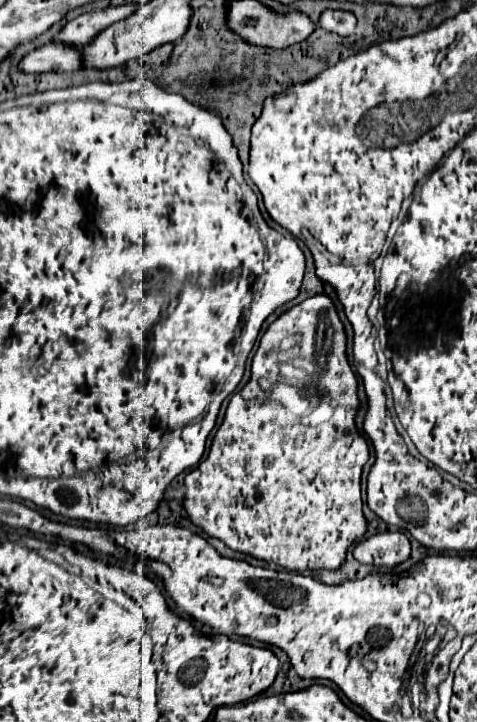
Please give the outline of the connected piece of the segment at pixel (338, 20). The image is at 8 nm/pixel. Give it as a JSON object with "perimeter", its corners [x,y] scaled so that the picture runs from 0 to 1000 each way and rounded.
{"perimeter":[[[679,14],[671,19],[671,36],[679,42],[692,42],[700,47],[713,47],[713,50],[730,50],[738,47],[742,36],[746,36],[746,25],[738,17],[725,17],[725,14]]]}

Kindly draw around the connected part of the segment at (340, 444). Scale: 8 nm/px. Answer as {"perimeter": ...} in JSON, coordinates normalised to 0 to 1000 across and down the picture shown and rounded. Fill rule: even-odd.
{"perimeter":[[[658,407],[658,410],[650,410],[650,413],[642,413],[642,416],[637,416],[637,418],[629,418],[629,421],[621,421],[621,424],[612,424],[612,427],[608,427],[608,429],[600,429],[600,432],[595,432],[595,435],[591,435],[591,440],[583,440],[583,443],[579,443],[579,446],[570,446],[570,452],[566,452],[566,454],[562,454],[562,460],[558,460],[558,463],[553,463],[553,465],[549,465],[549,471],[545,471],[545,479],[541,479],[541,485],[537,485],[537,490],[532,490],[532,499],[528,499],[528,521],[524,521],[524,526],[520,526],[520,532],[516,532],[516,535],[512,535],[512,537],[507,537],[507,540],[503,540],[503,543],[495,543],[495,546],[491,546],[491,548],[486,548],[486,551],[482,551],[482,557],[478,557],[478,565],[474,565],[474,576],[470,576],[470,582],[465,582],[465,587],[461,587],[461,593],[457,593],[457,596],[453,596],[453,601],[449,601],[449,609],[444,609],[444,618],[440,618],[440,629],[436,629],[436,634],[432,634],[432,637],[428,637],[428,640],[419,640],[419,643],[415,643],[415,645],[411,645],[411,648],[407,648],[407,651],[398,651],[398,654],[394,654],[394,657],[390,657],[390,662],[386,662],[386,676],[390,676],[390,679],[386,679],[386,706],[390,706],[390,709],[392,709],[392,711],[394,711],[394,713],[396,713],[396,716],[398,716],[398,720],[403,720],[403,723],[407,723],[407,726],[411,726],[411,729],[415,729],[415,731],[423,731],[423,734],[428,734],[428,737],[432,737],[432,740],[440,740],[440,742],[453,742],[453,745],[457,745],[457,748],[465,748],[465,751],[470,751],[470,753],[474,753],[474,756],[478,756],[478,759],[486,759],[486,762],[499,762],[499,765],[512,765],[512,767],[524,767],[524,770],[532,770],[532,773],[541,773],[541,776],[558,776],[558,778],[579,778],[579,781],[587,781],[587,784],[591,784],[591,787],[600,787],[600,789],[616,789],[616,792],[637,792],[637,789],[709,789],[709,787],[713,787],[713,784],[717,784],[717,778],[721,778],[721,776],[725,776],[725,765],[730,765],[730,759],[734,759],[734,756],[738,756],[738,753],[742,753],[742,751],[751,751],[751,748],[759,748],[759,745],[763,745],[763,742],[767,742],[767,731],[771,731],[771,723],[767,723],[767,717],[763,717],[763,709],[759,709],[759,684],[755,684],[755,659],[759,659],[759,648],[763,648],[763,643],[767,643],[767,640],[771,640],[771,612],[767,612],[767,607],[763,607],[763,604],[759,604],[759,601],[755,601],[755,598],[751,598],[751,593],[746,593],[746,573],[751,573],[751,568],[755,568],[755,554],[751,554],[751,524],[746,524],[746,518],[742,518],[742,515],[738,515],[738,507],[734,507],[734,501],[730,501],[730,493],[725,493],[725,460],[721,460],[721,452],[717,452],[717,446],[713,446],[713,440],[709,440],[709,429],[704,429],[704,424],[700,424],[700,418],[696,418],[696,413],[692,413],[692,410],[688,410],[688,407]],[[604,463],[629,463],[629,465],[633,465],[633,468],[629,468],[629,474],[625,474],[625,476],[621,476],[621,479],[616,479],[616,488],[612,488],[612,482],[608,482],[608,485],[600,485],[600,488],[604,488],[604,493],[595,493],[595,482],[591,482],[591,471],[595,471],[595,468],[600,468],[600,465],[604,465]],[[621,490],[629,490],[629,493],[633,493],[633,496],[629,496],[629,499],[625,499],[625,501],[616,501],[616,507],[633,507],[633,510],[642,510],[642,518],[646,518],[646,521],[650,521],[650,526],[654,526],[654,519],[658,519],[658,521],[660,521],[660,524],[662,524],[662,525],[665,525],[665,526],[662,526],[662,535],[667,535],[667,537],[671,537],[671,540],[669,540],[669,539],[667,539],[667,540],[665,540],[665,542],[662,542],[662,543],[660,543],[660,547],[673,547],[673,548],[675,548],[675,547],[679,547],[679,550],[681,550],[681,551],[683,551],[683,557],[677,557],[677,558],[683,558],[683,560],[688,560],[688,557],[696,557],[696,560],[706,560],[706,571],[704,571],[704,576],[700,576],[700,579],[696,579],[696,582],[692,582],[692,584],[679,584],[679,587],[671,587],[671,593],[646,593],[646,590],[642,590],[642,596],[637,596],[637,602],[631,602],[631,593],[625,593],[625,596],[623,596],[623,594],[621,594],[621,593],[610,593],[610,594],[608,594],[608,593],[606,593],[606,596],[604,596],[604,593],[602,593],[602,591],[600,591],[600,590],[589,590],[589,589],[591,589],[591,587],[593,587],[593,586],[595,586],[595,580],[597,580],[597,576],[595,576],[595,573],[597,573],[597,568],[595,568],[595,565],[591,565],[591,572],[589,572],[589,562],[574,562],[574,560],[572,560],[572,557],[556,557],[556,548],[558,548],[558,546],[556,546],[556,544],[553,544],[553,543],[551,543],[551,542],[549,542],[549,537],[547,537],[547,536],[545,536],[545,524],[553,524],[553,521],[562,521],[562,522],[564,522],[564,521],[579,521],[579,519],[583,519],[583,518],[585,518],[585,517],[587,517],[587,504],[591,504],[591,501],[604,501],[604,499],[608,499],[608,496],[612,496],[612,493],[621,493]],[[627,605],[635,605],[635,607],[637,607],[637,608],[635,608],[635,612],[629,612],[629,615],[625,615],[625,614],[623,614],[623,612],[621,612],[621,611],[618,611],[618,609],[621,609],[621,608],[623,608],[623,607],[627,607]]]}

